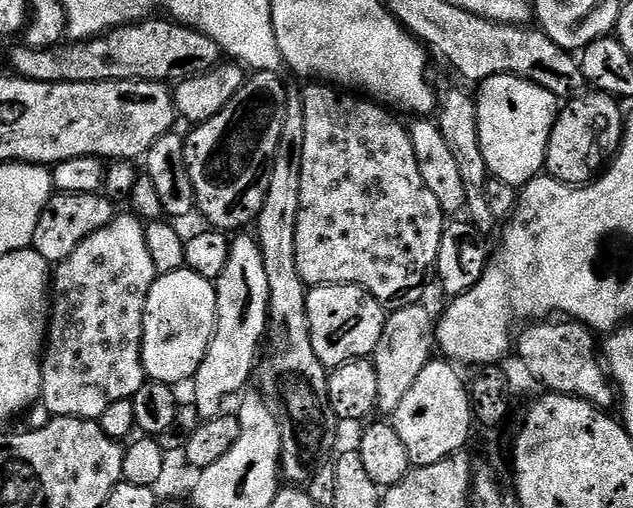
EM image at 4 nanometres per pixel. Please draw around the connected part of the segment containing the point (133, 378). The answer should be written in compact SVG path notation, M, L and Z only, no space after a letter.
M119 213L109 225L100 232L94 232L72 252L64 261L57 263L52 270L52 305L48 319L48 333L46 344L42 356L42 397L41 405L46 405L47 415L59 418L84 418L87 420L101 419L104 412L116 400L131 400L136 392L148 381L146 369L142 363L142 333L144 332L144 312L146 311L146 301L148 292L152 288L155 278L158 277L158 269L152 264L152 255L148 253L148 240L146 239L146 228L141 218L133 213Z

